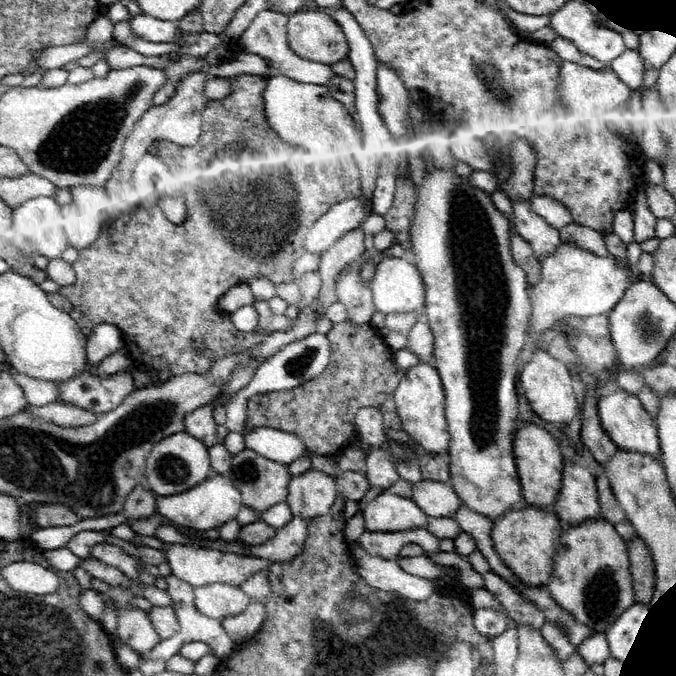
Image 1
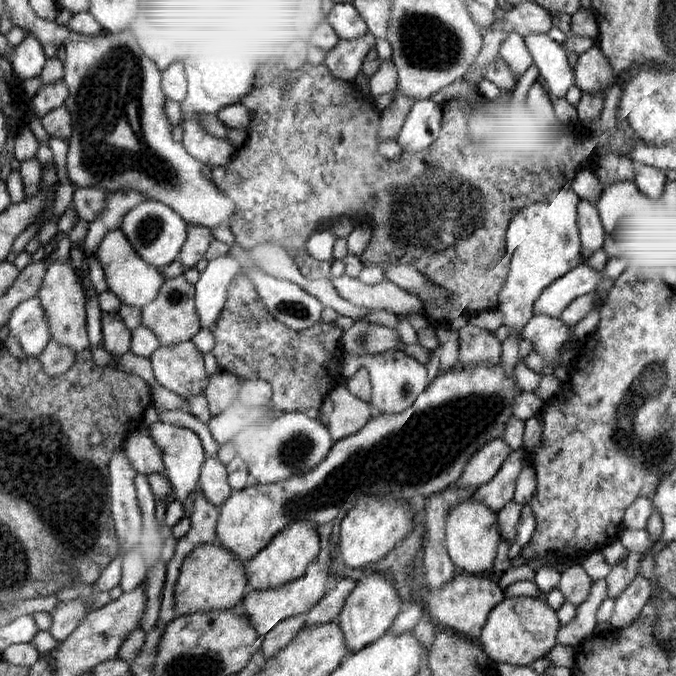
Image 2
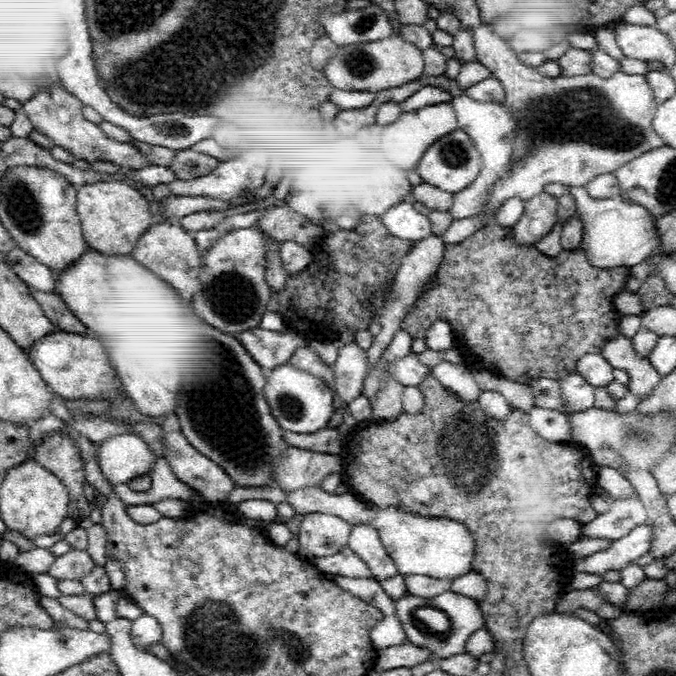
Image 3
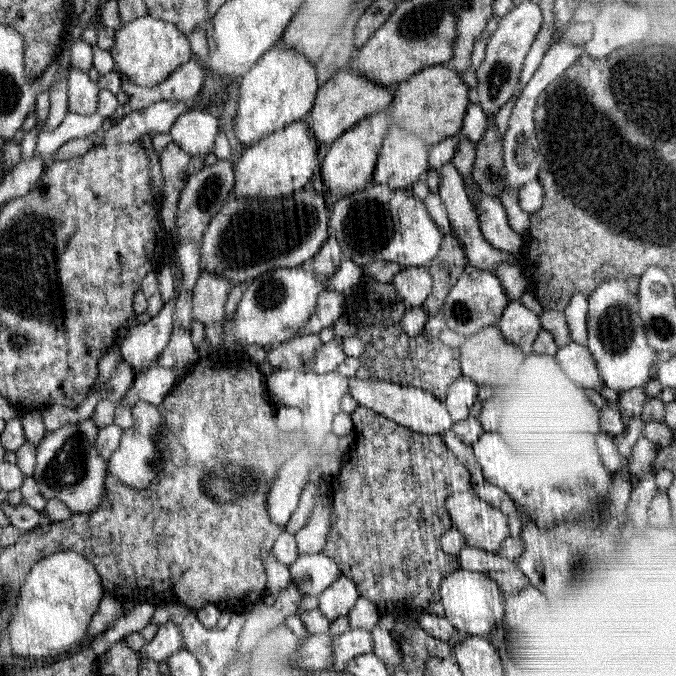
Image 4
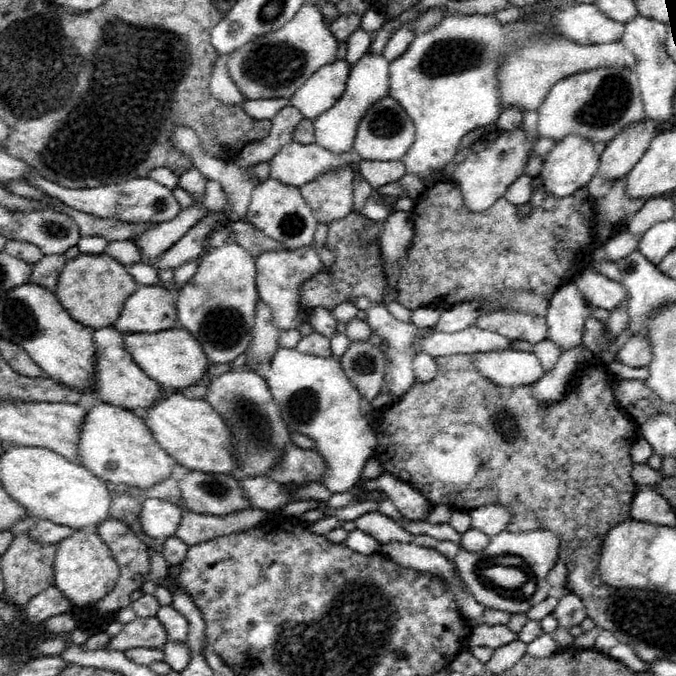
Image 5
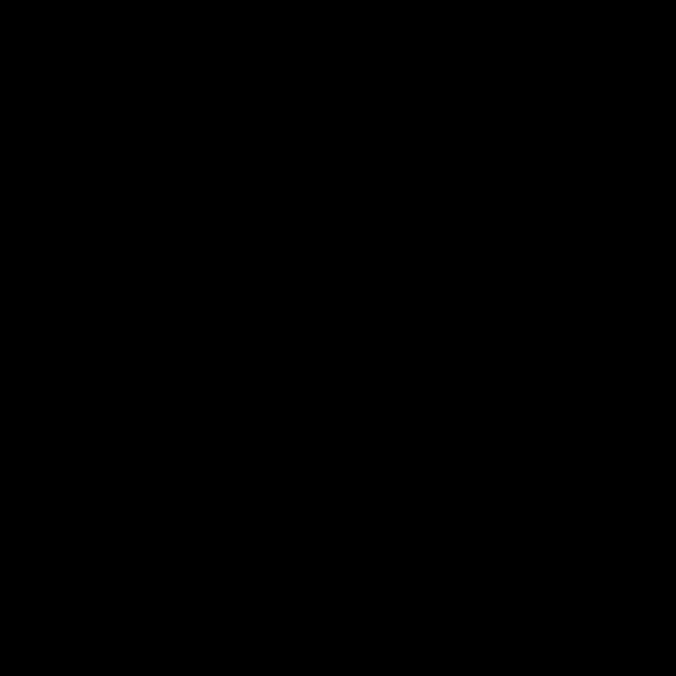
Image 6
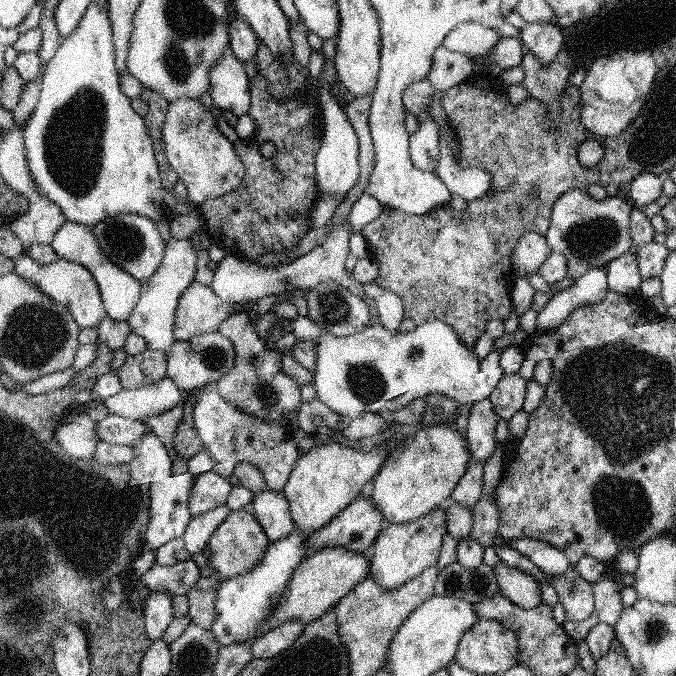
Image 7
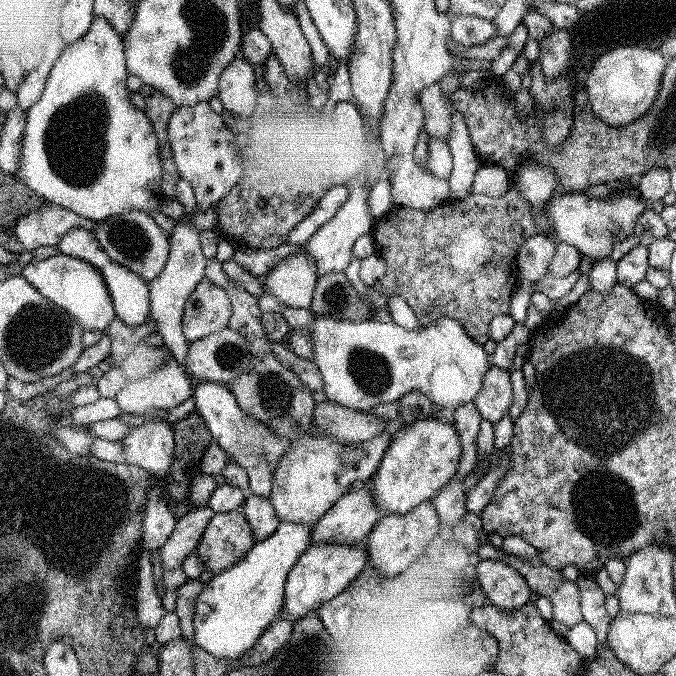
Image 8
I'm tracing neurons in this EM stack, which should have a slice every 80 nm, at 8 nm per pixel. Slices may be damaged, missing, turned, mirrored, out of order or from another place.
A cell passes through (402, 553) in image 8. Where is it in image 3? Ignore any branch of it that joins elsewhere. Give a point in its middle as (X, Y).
(71, 366)

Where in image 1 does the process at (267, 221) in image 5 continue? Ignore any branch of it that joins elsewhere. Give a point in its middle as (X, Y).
(312, 494)

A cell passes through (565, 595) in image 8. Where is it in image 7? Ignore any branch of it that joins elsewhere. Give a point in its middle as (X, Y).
(577, 596)

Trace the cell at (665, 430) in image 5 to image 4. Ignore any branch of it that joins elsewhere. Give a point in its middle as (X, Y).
(167, 640)

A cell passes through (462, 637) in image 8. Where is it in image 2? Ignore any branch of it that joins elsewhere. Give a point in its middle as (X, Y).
(520, 631)

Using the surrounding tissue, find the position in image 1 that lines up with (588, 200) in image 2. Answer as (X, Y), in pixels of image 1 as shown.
(291, 66)

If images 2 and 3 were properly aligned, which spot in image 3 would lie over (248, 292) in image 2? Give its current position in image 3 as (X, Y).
(394, 255)

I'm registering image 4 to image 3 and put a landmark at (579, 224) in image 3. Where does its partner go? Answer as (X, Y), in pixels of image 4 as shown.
(479, 564)

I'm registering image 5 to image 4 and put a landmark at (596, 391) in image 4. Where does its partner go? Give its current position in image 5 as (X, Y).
(344, 74)

